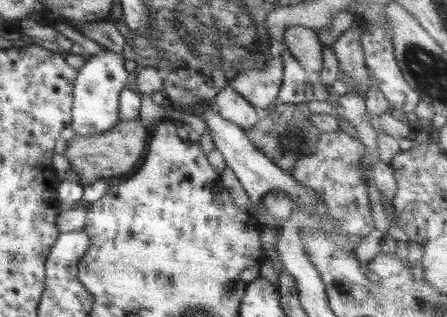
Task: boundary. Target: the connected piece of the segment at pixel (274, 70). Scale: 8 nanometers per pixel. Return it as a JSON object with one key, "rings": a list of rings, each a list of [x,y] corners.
{"rings":[[[270,58],[266,67],[254,68],[237,75],[230,85],[247,99],[260,113],[267,112],[269,105],[277,99],[283,80],[282,59]]]}

